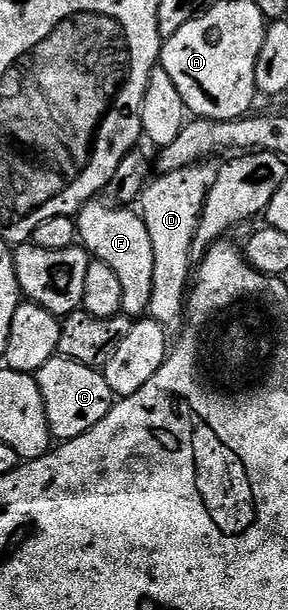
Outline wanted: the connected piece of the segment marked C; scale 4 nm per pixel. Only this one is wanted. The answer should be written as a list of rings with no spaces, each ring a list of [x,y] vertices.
[[[55,357],[36,372],[36,378],[44,397],[50,433],[55,440],[75,439],[88,433],[88,429],[104,421],[106,414],[114,408],[116,397],[99,368],[80,365],[80,361]]]

